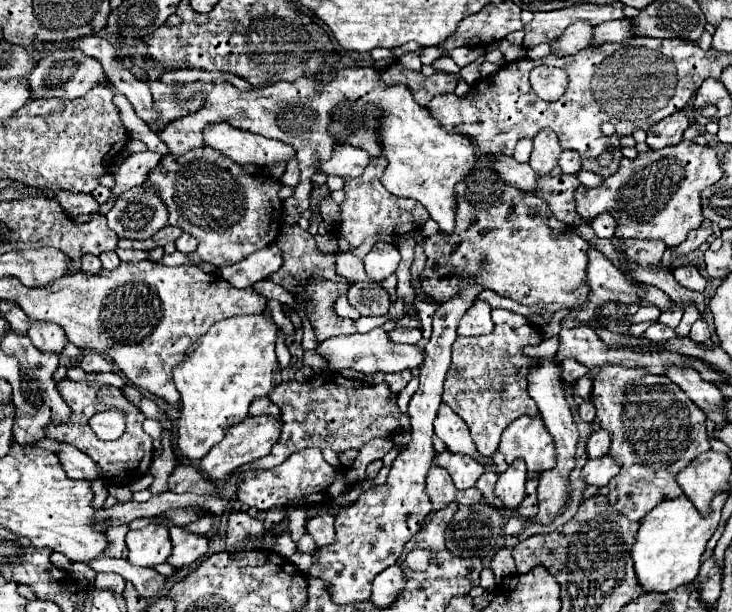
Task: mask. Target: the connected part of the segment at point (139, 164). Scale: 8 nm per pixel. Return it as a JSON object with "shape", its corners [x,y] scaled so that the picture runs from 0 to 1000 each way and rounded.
{"shape":[[[198,245],[198,248],[190,248],[190,252],[176,252],[168,261],[168,268],[157,278],[160,301],[152,314],[168,317],[182,304],[193,304],[201,294],[204,281],[217,268],[220,258],[223,258],[220,252],[206,248],[206,245]]]}

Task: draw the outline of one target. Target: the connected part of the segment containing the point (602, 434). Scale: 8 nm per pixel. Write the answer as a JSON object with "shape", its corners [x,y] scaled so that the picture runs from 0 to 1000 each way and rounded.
{"shape":[[[816,699],[802,722],[802,742],[805,748],[813,752],[818,745],[827,745],[832,739],[832,729],[835,729],[835,709],[824,699]]]}

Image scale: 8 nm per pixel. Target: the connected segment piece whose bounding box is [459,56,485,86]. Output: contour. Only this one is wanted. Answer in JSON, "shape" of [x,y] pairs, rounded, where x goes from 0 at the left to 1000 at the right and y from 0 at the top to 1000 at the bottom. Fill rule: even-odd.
{"shape":[[[656,92],[646,105],[641,105],[641,108],[635,108],[635,111],[630,111],[630,127],[641,137],[641,141],[646,141],[649,134],[654,134],[654,127],[657,127],[657,121],[654,121],[654,108],[663,100],[661,92]]]}

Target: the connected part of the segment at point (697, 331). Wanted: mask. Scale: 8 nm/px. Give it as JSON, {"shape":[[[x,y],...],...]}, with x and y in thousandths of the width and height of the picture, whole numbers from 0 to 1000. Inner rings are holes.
{"shape":[[[952,523],[944,536],[944,546],[941,546],[941,552],[947,559],[963,559],[969,549],[971,549],[971,542],[969,542],[969,533],[963,523]]]}

